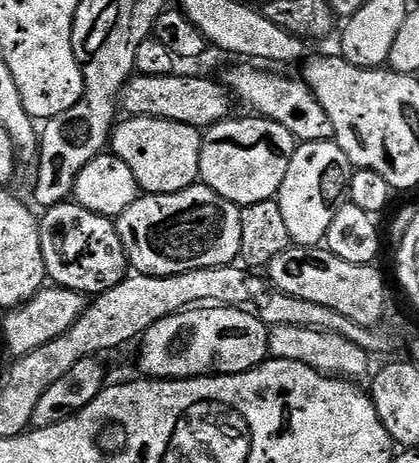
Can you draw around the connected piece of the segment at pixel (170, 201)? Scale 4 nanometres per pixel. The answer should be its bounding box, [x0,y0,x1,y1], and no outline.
[116,183,242,277]

